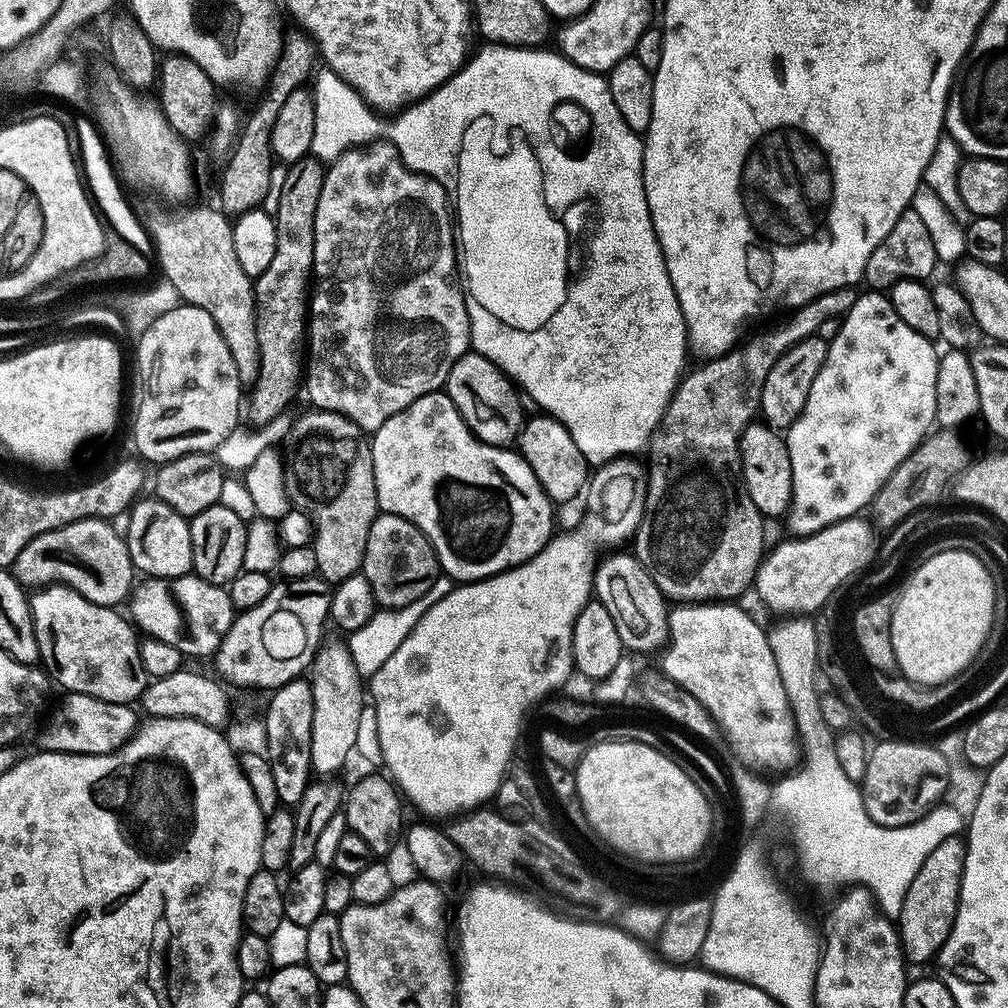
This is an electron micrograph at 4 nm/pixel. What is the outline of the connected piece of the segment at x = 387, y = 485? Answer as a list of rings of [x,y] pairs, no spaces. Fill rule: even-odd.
[[[441,390],[426,394],[422,398],[410,402],[410,406],[406,406],[406,410],[398,410],[398,414],[386,418],[386,422],[382,422],[382,426],[378,426],[378,430],[371,433],[370,443],[374,462],[374,490],[378,498],[379,511],[398,514],[402,518],[414,522],[414,526],[418,526],[418,530],[422,530],[422,534],[426,534],[426,538],[434,546],[436,556],[440,560],[441,573],[454,582],[485,580],[487,576],[497,576],[507,568],[525,564],[527,560],[534,558],[534,554],[542,551],[548,541],[552,539],[554,535],[554,529],[552,529],[554,505],[552,499],[542,490],[542,486],[538,486],[538,478],[534,478],[534,470],[530,470],[530,466],[526,466],[519,451],[513,450],[511,447],[490,446],[479,440],[466,426],[462,414],[458,414],[458,406],[454,406],[447,391]]]

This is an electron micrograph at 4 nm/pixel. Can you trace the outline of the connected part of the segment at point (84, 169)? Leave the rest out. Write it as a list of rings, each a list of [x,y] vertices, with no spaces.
[[[77,119],[75,135],[78,140],[74,147],[74,155],[86,185],[88,198],[92,201],[94,214],[103,228],[114,230],[114,234],[118,234],[118,238],[122,238],[125,242],[130,242],[130,246],[134,246],[134,250],[138,250],[138,254],[151,257],[154,252],[153,237],[150,235],[149,229],[144,229],[140,225],[139,218],[132,213],[132,208],[128,205],[127,198],[124,197],[125,189],[114,171],[104,137],[100,135],[97,125],[91,119],[88,120]]]

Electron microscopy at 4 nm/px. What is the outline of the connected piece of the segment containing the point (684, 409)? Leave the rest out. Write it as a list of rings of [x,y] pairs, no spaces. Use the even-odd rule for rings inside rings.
[[[851,287],[839,288],[833,292],[822,294],[818,298],[814,298],[809,304],[803,304],[801,308],[795,309],[791,313],[792,316],[788,320],[788,324],[784,324],[781,328],[772,328],[769,332],[760,332],[748,345],[737,346],[724,356],[714,356],[703,361],[701,368],[696,369],[681,379],[676,386],[676,393],[672,395],[672,400],[668,403],[668,409],[664,411],[664,418],[660,425],[656,427],[652,434],[652,439],[648,441],[646,449],[647,474],[648,474],[648,493],[646,494],[646,502],[644,503],[644,517],[636,530],[634,537],[634,555],[639,560],[640,565],[650,574],[650,578],[654,578],[654,582],[658,586],[658,590],[662,590],[662,594],[669,601],[679,602],[681,605],[703,604],[705,602],[732,602],[740,596],[744,591],[753,587],[756,571],[760,568],[760,562],[766,555],[766,547],[764,548],[764,524],[765,517],[761,516],[758,506],[754,506],[754,502],[750,502],[750,494],[744,488],[744,481],[740,474],[740,436],[749,424],[757,419],[760,411],[760,399],[762,398],[762,386],[766,382],[766,374],[770,370],[770,366],[774,366],[774,362],[779,356],[790,346],[794,346],[799,340],[804,340],[807,336],[815,336],[819,333],[822,322],[826,322],[826,318],[835,316],[843,317],[854,306],[857,293]]]

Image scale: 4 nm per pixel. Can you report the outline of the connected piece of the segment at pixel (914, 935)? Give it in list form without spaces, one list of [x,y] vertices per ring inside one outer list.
[[[951,836],[938,842],[937,848],[922,862],[922,870],[914,874],[910,890],[902,902],[898,917],[900,946],[904,949],[904,958],[909,965],[935,961],[940,948],[946,942],[950,930],[956,921],[956,912],[960,909],[960,887],[966,862],[966,844],[960,836]]]

